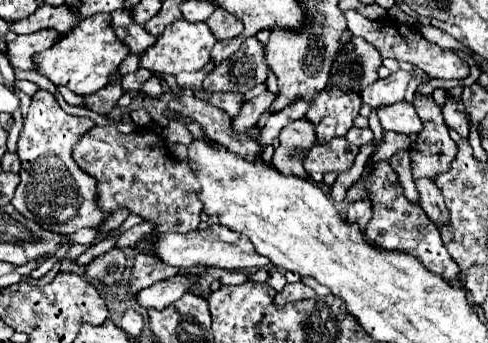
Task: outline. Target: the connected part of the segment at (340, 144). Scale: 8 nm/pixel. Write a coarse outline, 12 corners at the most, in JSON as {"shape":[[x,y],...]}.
{"shape":[[345,138],[315,144],[305,158],[307,172],[345,172],[359,146]]}

